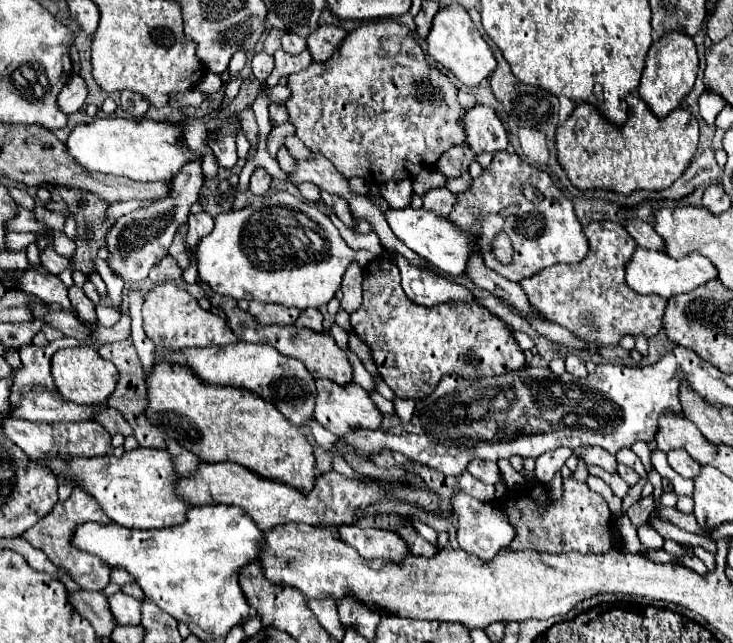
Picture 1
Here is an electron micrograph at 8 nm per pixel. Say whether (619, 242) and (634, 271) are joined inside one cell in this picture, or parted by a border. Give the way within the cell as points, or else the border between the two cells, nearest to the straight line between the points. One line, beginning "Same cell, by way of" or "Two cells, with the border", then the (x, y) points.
Two cells, with the border (638, 246), (633, 256), (626, 260), (625, 281), (627, 285), (633, 291), (641, 293), (641, 295), (657, 294), (667, 299)

